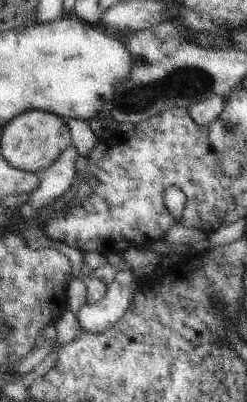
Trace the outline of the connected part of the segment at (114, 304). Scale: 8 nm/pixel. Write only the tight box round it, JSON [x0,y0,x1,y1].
[75,269,139,333]

